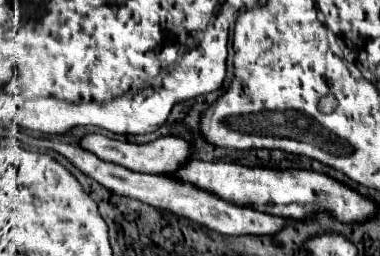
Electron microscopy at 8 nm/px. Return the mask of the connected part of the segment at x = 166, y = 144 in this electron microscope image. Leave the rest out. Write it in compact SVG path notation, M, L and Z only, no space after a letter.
M86 135L80 141L82 149L92 151L94 155L98 155L104 161L116 163L116 165L124 165L132 171L140 171L140 173L174 173L178 171L186 161L190 161L192 149L190 143L184 141L180 135L166 135L166 137L158 137L156 141L150 143L128 143L128 141L118 141L118 139L110 139L106 135Z

